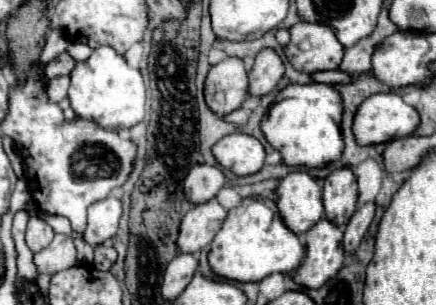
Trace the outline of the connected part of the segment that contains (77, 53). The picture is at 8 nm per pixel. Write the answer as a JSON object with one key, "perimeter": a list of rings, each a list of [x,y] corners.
{"perimeter":[[[70,43],[68,49],[66,49],[74,61],[86,61],[92,53],[92,49],[88,45],[82,45],[82,43]]]}

